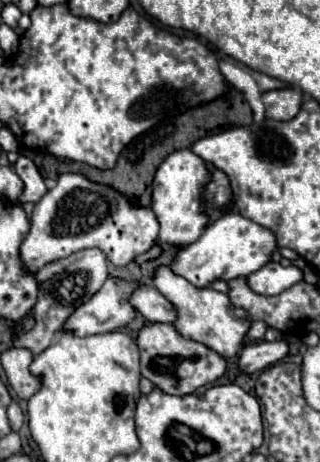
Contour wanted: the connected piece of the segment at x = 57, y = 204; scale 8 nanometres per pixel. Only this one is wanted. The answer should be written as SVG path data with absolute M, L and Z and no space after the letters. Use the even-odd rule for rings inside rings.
M63 174L57 186L35 204L31 230L19 248L19 256L25 274L85 248L101 248L115 266L125 266L157 242L157 230L159 224L151 208L133 208L123 194L91 182L83 174Z

